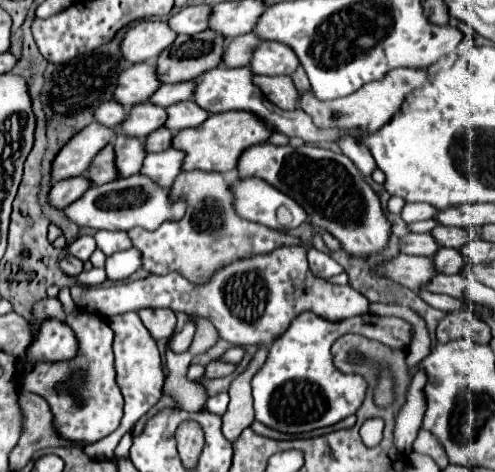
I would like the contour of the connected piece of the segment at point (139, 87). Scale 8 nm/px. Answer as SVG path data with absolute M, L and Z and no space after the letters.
M134 64L118 76L114 90L114 100L124 108L146 102L158 88L158 78L154 76L154 64Z

